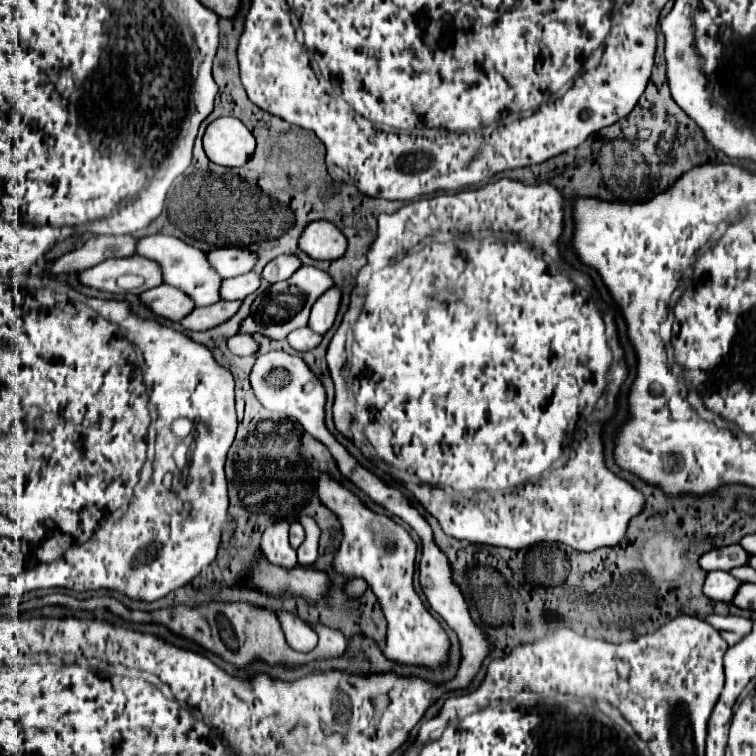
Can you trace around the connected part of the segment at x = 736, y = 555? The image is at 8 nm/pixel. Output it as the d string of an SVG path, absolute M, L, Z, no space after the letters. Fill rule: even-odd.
M740 544L724 546L720 550L710 550L700 556L698 564L702 570L712 572L712 570L730 570L736 566L744 566L748 560L748 552L740 548Z

